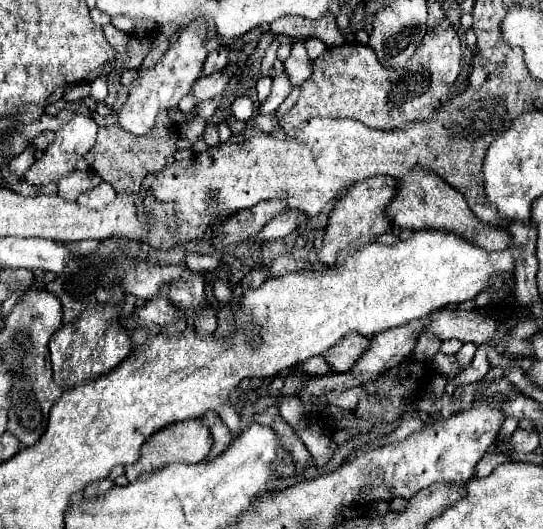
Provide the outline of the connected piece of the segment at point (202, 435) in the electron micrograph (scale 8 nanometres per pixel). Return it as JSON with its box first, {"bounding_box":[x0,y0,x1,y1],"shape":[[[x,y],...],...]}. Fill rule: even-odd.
{"bounding_box":[125,419,213,481],"shape":[[[191,419],[191,421],[171,423],[171,425],[163,427],[163,429],[159,429],[157,433],[153,433],[143,443],[139,459],[125,469],[125,475],[127,475],[129,481],[133,481],[141,473],[151,473],[151,471],[161,469],[163,465],[169,465],[169,463],[199,463],[199,461],[203,461],[207,457],[211,445],[213,445],[213,437],[211,437],[209,427],[203,421]]]}

